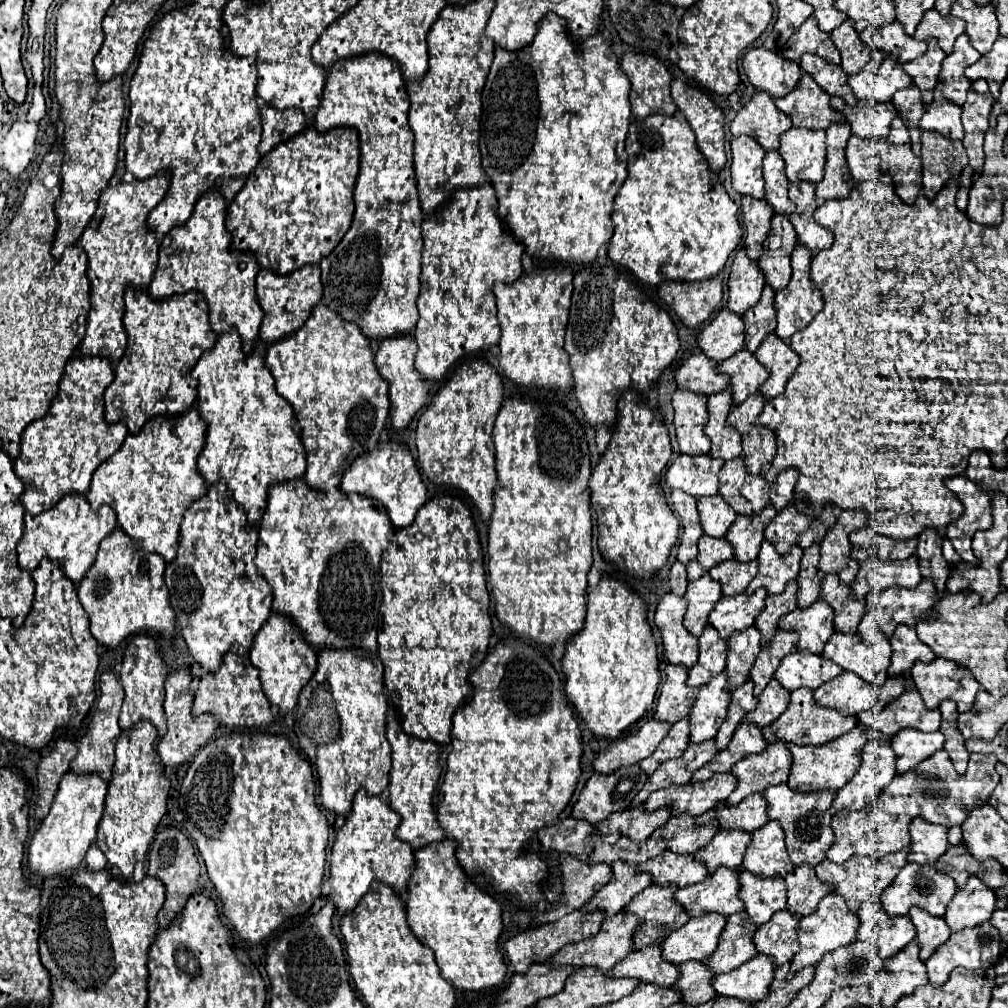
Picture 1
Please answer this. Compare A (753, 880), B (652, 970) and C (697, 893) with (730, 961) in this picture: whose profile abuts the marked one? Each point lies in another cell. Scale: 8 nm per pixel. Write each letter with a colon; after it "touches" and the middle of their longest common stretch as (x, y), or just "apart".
A: touches (750, 919)
B: apart
C: touches (735, 912)

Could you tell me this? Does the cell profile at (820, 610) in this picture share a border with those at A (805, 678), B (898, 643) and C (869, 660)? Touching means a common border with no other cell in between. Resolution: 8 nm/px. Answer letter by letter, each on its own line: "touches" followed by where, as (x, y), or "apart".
A: touches (808, 651)
B: apart
C: touches (827, 641)

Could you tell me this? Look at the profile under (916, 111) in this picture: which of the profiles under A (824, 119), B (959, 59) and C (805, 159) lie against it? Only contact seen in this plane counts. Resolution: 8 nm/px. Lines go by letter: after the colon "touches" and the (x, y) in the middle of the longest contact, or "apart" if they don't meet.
A: apart
B: apart
C: apart

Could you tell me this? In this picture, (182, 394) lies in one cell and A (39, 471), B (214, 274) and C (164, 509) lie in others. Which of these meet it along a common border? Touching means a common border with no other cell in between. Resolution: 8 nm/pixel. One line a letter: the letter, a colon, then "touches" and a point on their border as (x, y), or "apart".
A: touches (104, 404)
B: touches (185, 293)
C: touches (161, 416)

